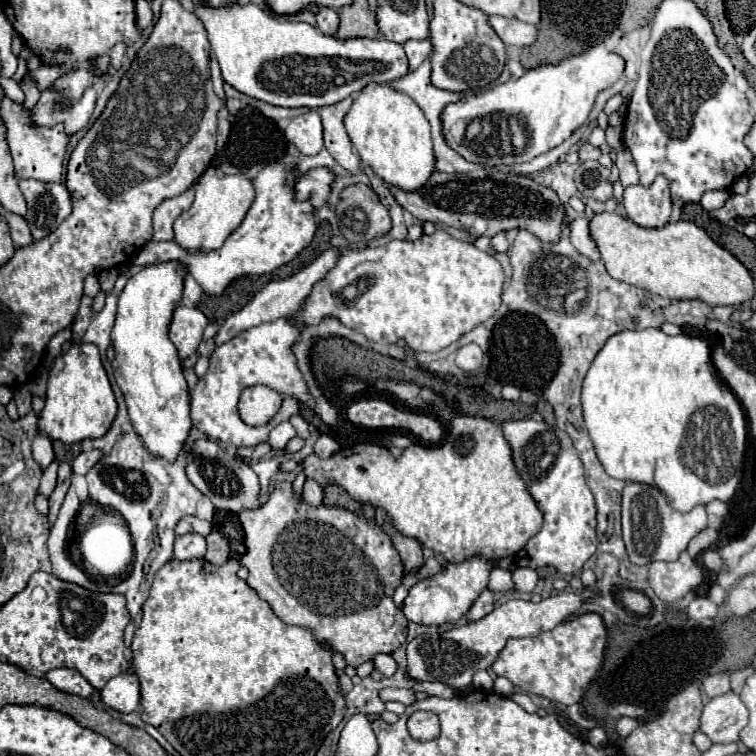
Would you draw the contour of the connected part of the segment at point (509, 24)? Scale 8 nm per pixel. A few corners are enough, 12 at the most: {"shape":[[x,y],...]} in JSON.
{"shape":[[490,16],[504,44],[518,48],[536,40],[538,28],[516,18]]}

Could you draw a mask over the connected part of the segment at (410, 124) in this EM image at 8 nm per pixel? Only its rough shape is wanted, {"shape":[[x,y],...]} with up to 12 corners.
{"shape":[[368,84],[344,118],[366,166],[420,190],[430,124],[406,94]]}

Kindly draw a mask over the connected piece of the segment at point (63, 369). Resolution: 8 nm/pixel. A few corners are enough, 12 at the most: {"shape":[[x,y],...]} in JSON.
{"shape":[[72,344],[50,368],[38,432],[100,438],[116,398],[94,344]]}

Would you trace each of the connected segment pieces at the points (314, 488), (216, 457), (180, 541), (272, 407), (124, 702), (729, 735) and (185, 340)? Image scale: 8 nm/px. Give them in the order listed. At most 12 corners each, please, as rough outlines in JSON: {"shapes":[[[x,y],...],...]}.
{"shapes":[[[306,480],[304,502],[320,506],[324,492],[316,480]],[[198,440],[186,474],[218,510],[258,510],[260,482],[216,442]],[[200,534],[178,536],[176,560],[204,558],[206,538]],[[250,386],[240,396],[240,416],[266,424],[280,408],[280,394]],[[124,672],[102,688],[102,702],[118,712],[140,706],[140,682]],[[734,692],[712,698],[700,730],[718,744],[738,742],[748,710]],[[178,306],[170,340],[182,360],[198,350],[208,318]]]}

